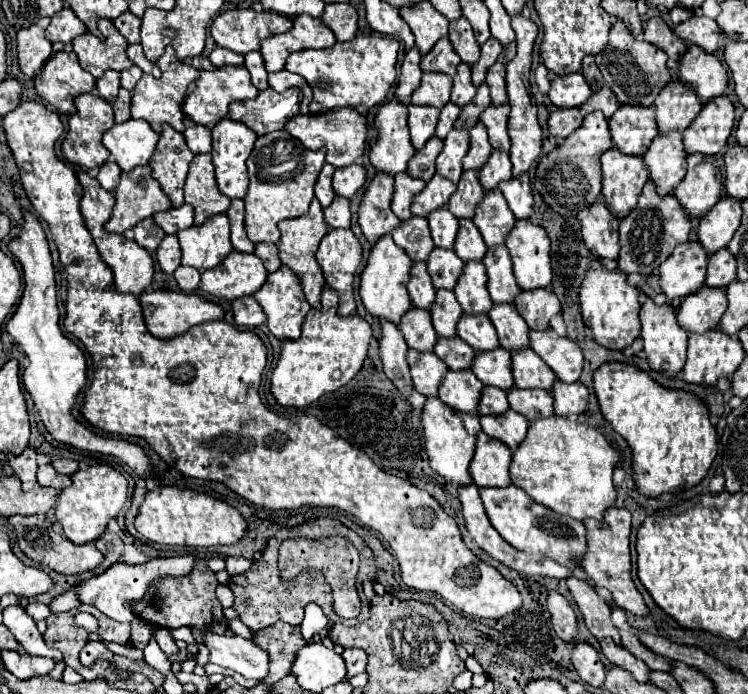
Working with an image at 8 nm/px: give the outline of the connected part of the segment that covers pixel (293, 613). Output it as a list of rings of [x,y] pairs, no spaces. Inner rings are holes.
[[[275,537],[273,551],[269,551],[273,563],[259,563],[259,561],[255,561],[245,573],[235,575],[235,577],[231,577],[231,579],[227,581],[227,587],[231,587],[231,591],[233,591],[233,595],[235,595],[233,609],[239,613],[241,621],[243,621],[251,631],[259,631],[259,629],[263,629],[263,627],[267,627],[267,625],[271,625],[271,623],[275,623],[275,621],[285,621],[285,623],[289,623],[289,625],[299,625],[301,619],[303,619],[305,606],[311,603],[311,601],[317,603],[317,605],[325,611],[329,623],[337,623],[338,621],[354,625],[370,617],[369,602],[363,594],[361,587],[364,581],[359,583],[356,579],[356,586],[361,599],[361,607],[363,607],[363,617],[359,617],[358,615],[353,620],[342,620],[341,617],[335,613],[335,609],[333,609],[331,587],[327,585],[327,581],[325,581],[323,574],[319,570],[303,570],[300,576],[294,580],[281,581],[279,569],[277,569],[277,565],[275,565],[275,547],[279,547],[279,539],[277,539],[277,537]],[[363,601],[367,601],[367,603],[363,603]]]

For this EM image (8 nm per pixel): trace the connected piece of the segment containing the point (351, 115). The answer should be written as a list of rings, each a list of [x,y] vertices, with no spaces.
[[[335,109],[323,115],[295,115],[285,131],[289,131],[295,139],[299,139],[307,149],[317,151],[325,147],[325,161],[333,167],[347,167],[365,151],[367,137],[367,119],[351,109]]]

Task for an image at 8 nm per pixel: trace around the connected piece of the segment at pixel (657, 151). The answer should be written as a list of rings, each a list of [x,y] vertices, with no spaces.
[[[669,131],[667,135],[655,137],[643,155],[643,163],[659,195],[671,195],[687,171],[687,155],[683,151],[681,133]]]

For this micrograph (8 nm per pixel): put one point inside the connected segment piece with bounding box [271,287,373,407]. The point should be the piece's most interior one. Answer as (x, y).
(332, 349)

